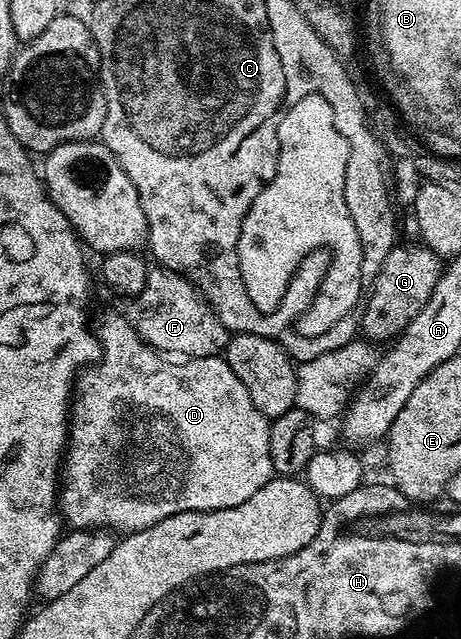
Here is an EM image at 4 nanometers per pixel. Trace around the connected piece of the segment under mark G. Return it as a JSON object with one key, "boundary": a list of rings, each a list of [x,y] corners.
{"boundary":[[[424,244],[416,245],[394,245],[393,250],[383,261],[382,267],[379,268],[373,284],[368,287],[367,297],[359,314],[359,330],[370,343],[378,344],[377,342],[385,341],[388,343],[396,339],[398,334],[402,334],[407,324],[411,324],[411,320],[419,316],[423,304],[431,300],[431,292],[435,292],[435,284],[439,284],[443,260]]]}

